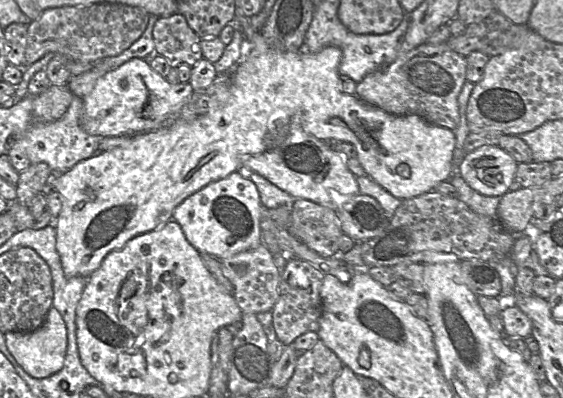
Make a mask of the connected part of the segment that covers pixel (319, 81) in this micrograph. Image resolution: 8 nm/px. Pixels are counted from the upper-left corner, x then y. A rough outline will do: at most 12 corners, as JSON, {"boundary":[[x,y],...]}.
{"boundary":[[246,41],[228,99],[56,174],[56,250],[89,277],[268,149],[282,109],[405,200],[454,131],[341,86],[342,51]]}

